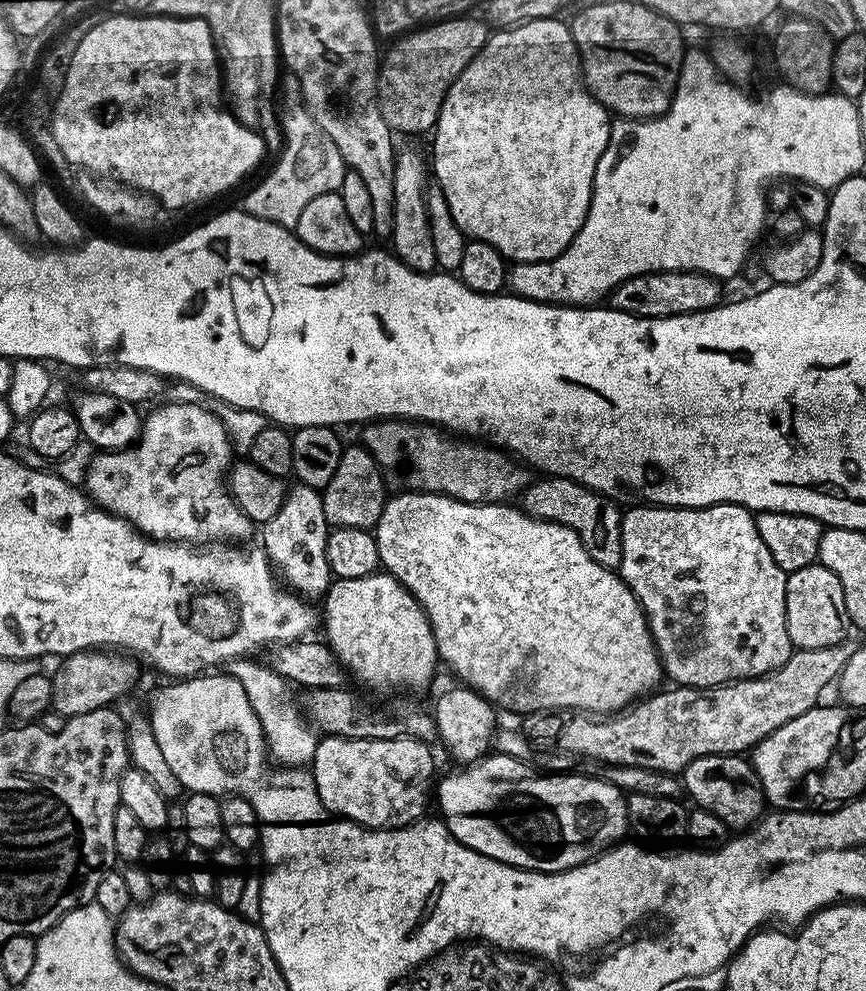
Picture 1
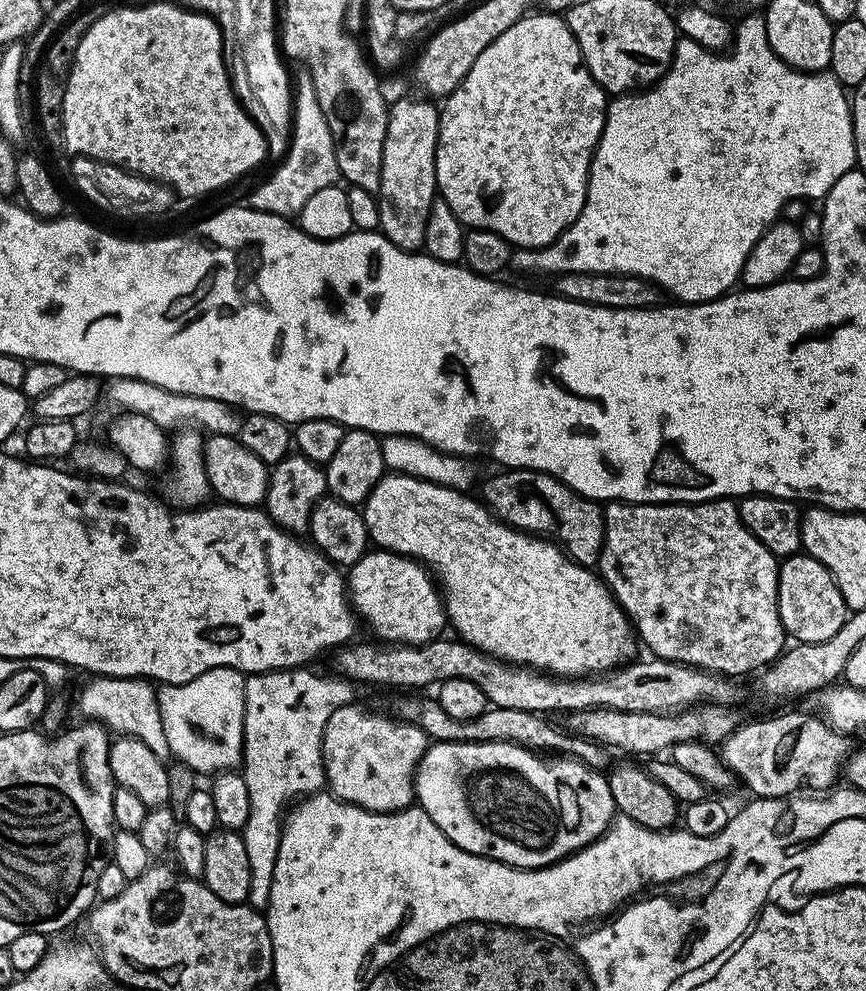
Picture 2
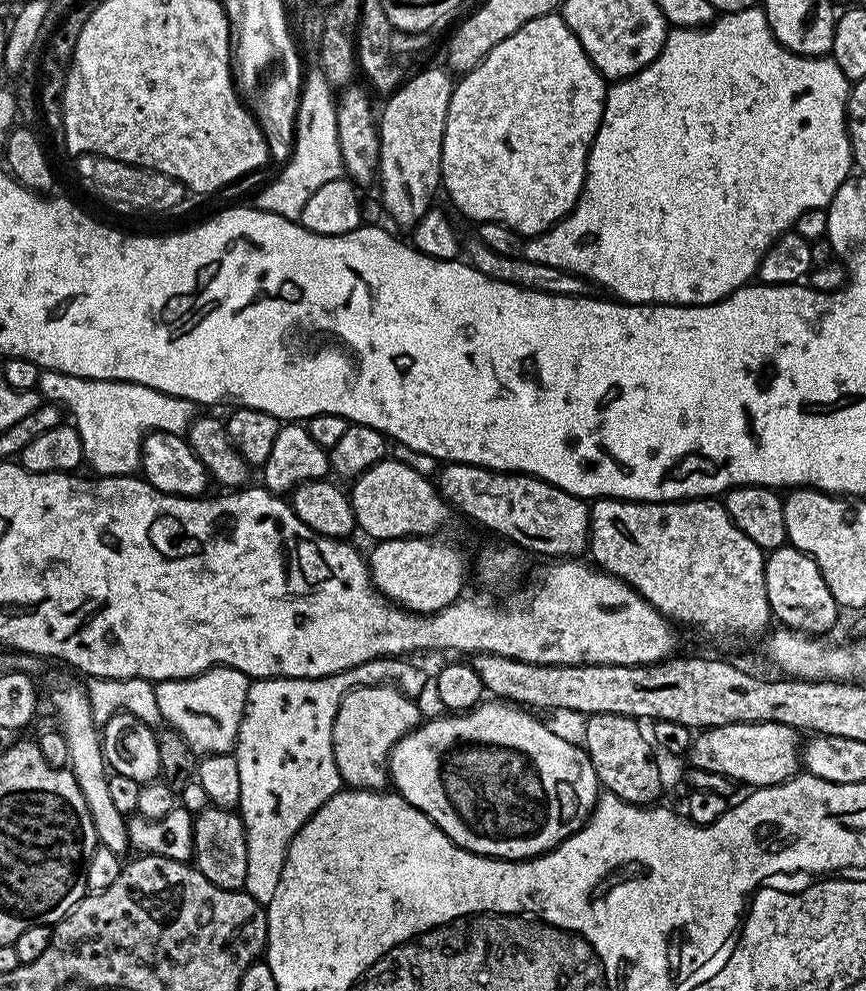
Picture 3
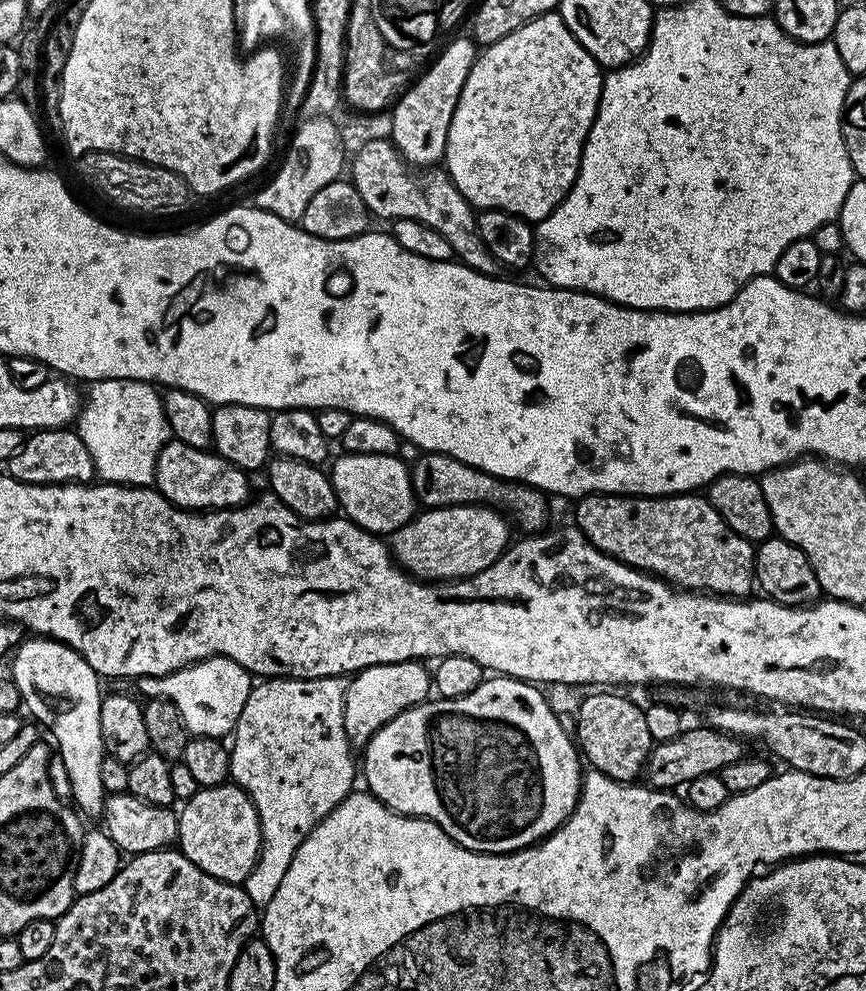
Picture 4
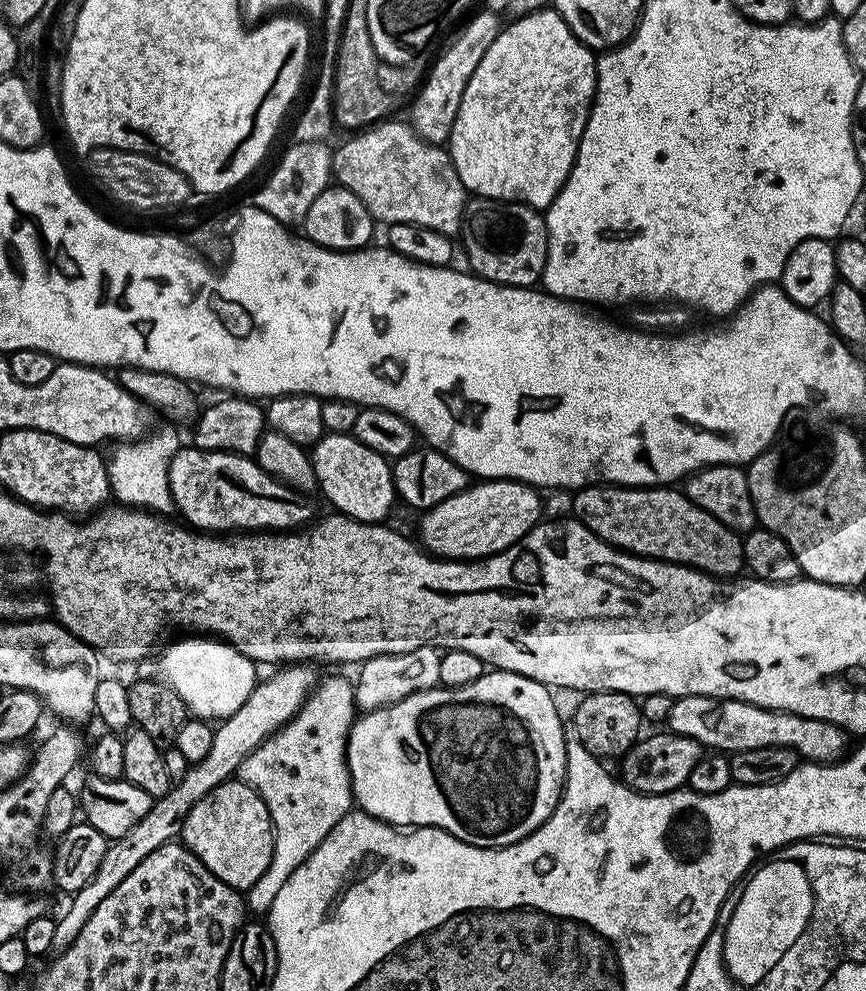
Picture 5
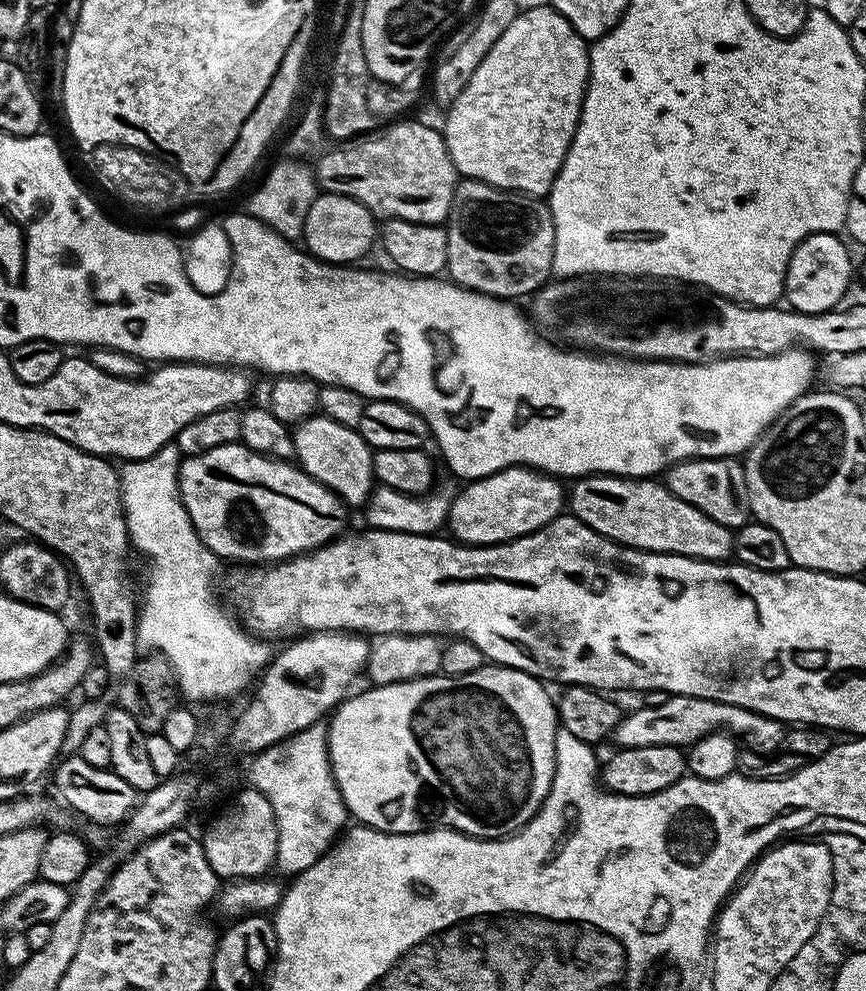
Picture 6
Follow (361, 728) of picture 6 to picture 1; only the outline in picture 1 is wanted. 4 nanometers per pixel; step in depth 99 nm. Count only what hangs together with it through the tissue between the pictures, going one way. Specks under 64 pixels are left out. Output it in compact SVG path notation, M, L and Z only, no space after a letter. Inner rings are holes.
M485 754L479 760L471 761L467 766L460 766L457 772L452 772L449 776L441 775L438 780L438 796L440 792L440 812L445 824L452 832L454 838L458 838L470 850L478 850L478 854L494 858L503 864L509 864L515 868L526 868L529 872L565 872L571 868L576 868L584 864L587 860L592 860L600 853L608 851L617 842L625 839L624 832L629 831L628 827L628 801L625 793L612 784L606 783L595 776L585 776L583 774L541 774L520 760L515 760L509 756L499 754Z

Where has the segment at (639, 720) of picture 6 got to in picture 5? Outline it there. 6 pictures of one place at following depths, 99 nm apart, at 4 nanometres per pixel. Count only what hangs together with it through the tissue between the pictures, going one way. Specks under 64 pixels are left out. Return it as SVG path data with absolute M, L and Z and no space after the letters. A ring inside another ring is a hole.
M714 696L677 697L672 703L666 724L669 731L694 738L705 749L715 750L720 754L782 746L794 750L805 761L835 764L844 759L850 748L849 733L837 724L789 712L775 712L772 708L754 706L741 700L717 700Z

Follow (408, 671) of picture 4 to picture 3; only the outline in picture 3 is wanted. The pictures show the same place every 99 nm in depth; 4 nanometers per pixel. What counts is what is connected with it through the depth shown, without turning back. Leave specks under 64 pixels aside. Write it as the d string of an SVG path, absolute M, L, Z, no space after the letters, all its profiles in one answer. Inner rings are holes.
M391 684L355 688L345 694L334 718L332 745L338 774L348 788L384 790L389 787L388 758L392 747L422 723L416 704L419 703L413 697L402 694Z

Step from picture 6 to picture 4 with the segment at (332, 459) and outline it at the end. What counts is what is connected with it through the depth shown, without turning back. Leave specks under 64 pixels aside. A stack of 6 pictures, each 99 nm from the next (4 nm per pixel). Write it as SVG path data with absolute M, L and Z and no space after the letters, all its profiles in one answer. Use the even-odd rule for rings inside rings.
M344 452L336 461L331 461L330 477L339 511L359 528L391 534L416 515L418 501L412 489L412 473L409 465L400 459L399 455Z

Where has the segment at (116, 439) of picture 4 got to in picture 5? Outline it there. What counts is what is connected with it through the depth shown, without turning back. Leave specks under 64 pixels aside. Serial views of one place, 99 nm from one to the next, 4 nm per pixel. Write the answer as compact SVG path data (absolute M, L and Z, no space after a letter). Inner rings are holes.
M157 427L146 436L131 442L120 442L115 445L112 457L107 457L108 481L112 487L111 495L116 496L121 505L143 508L157 514L168 514L174 505L170 494L168 467L176 451L182 447L182 440L175 427Z

